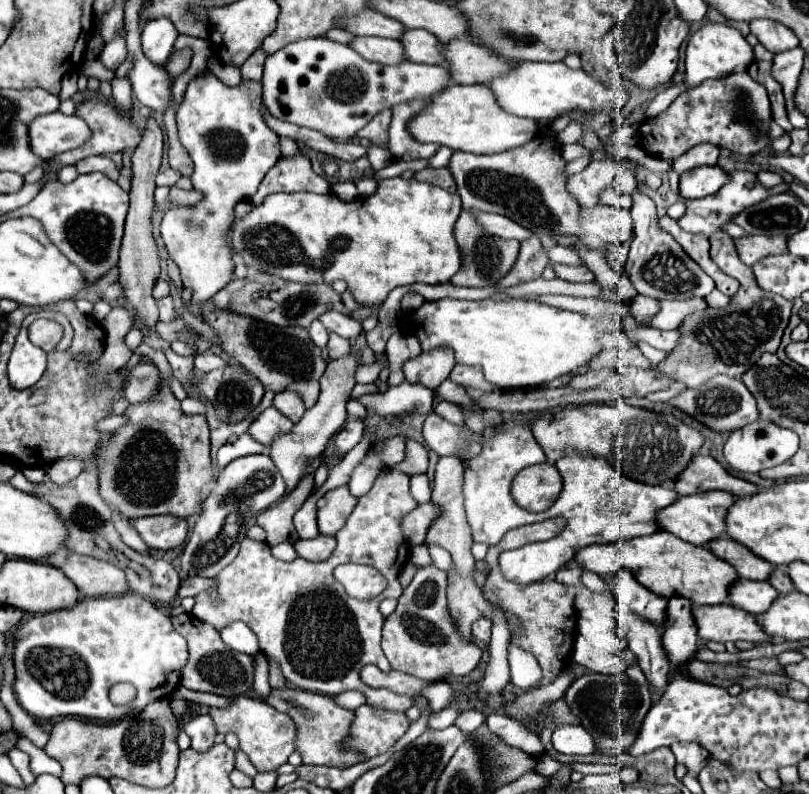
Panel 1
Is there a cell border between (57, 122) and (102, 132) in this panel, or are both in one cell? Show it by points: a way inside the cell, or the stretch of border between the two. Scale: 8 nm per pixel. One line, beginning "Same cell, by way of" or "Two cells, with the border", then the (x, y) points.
Two cells, with the border (46, 164), (65, 151), (81, 147), (91, 138), (91, 128), (84, 119), (81, 119), (76, 114)

